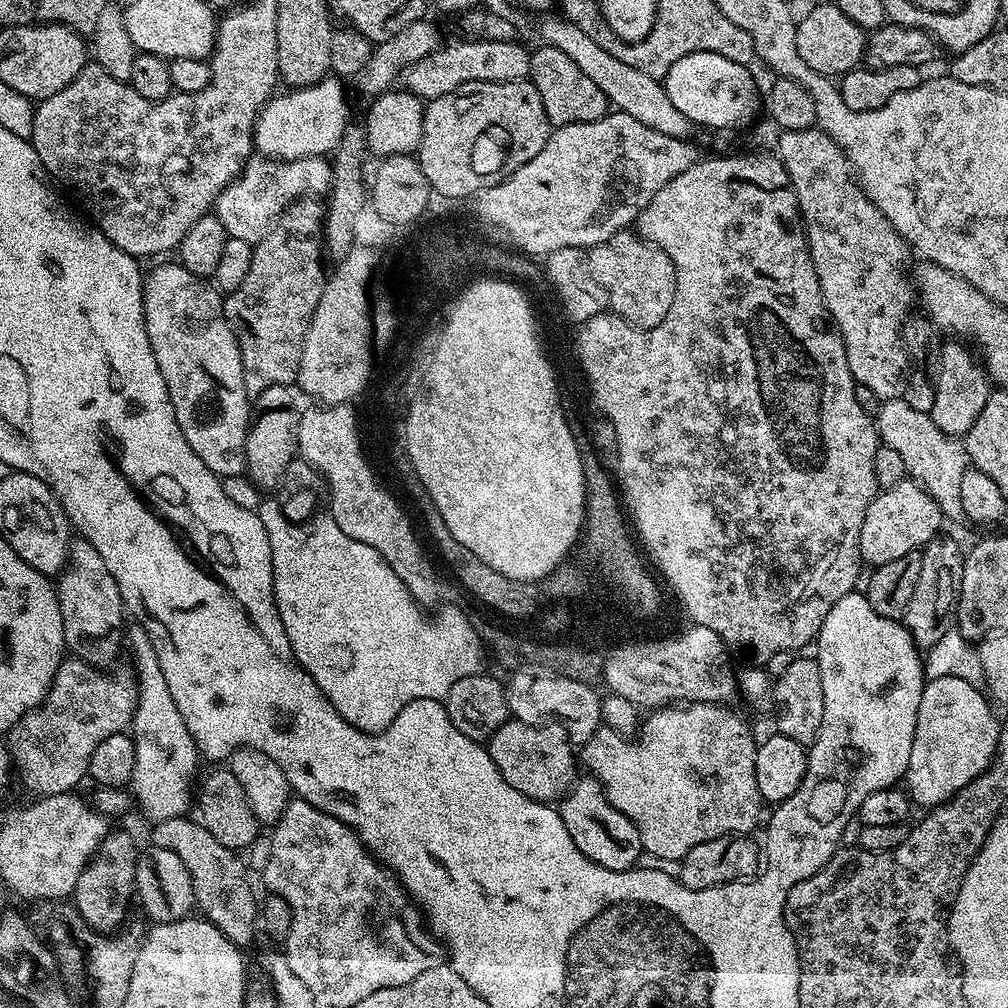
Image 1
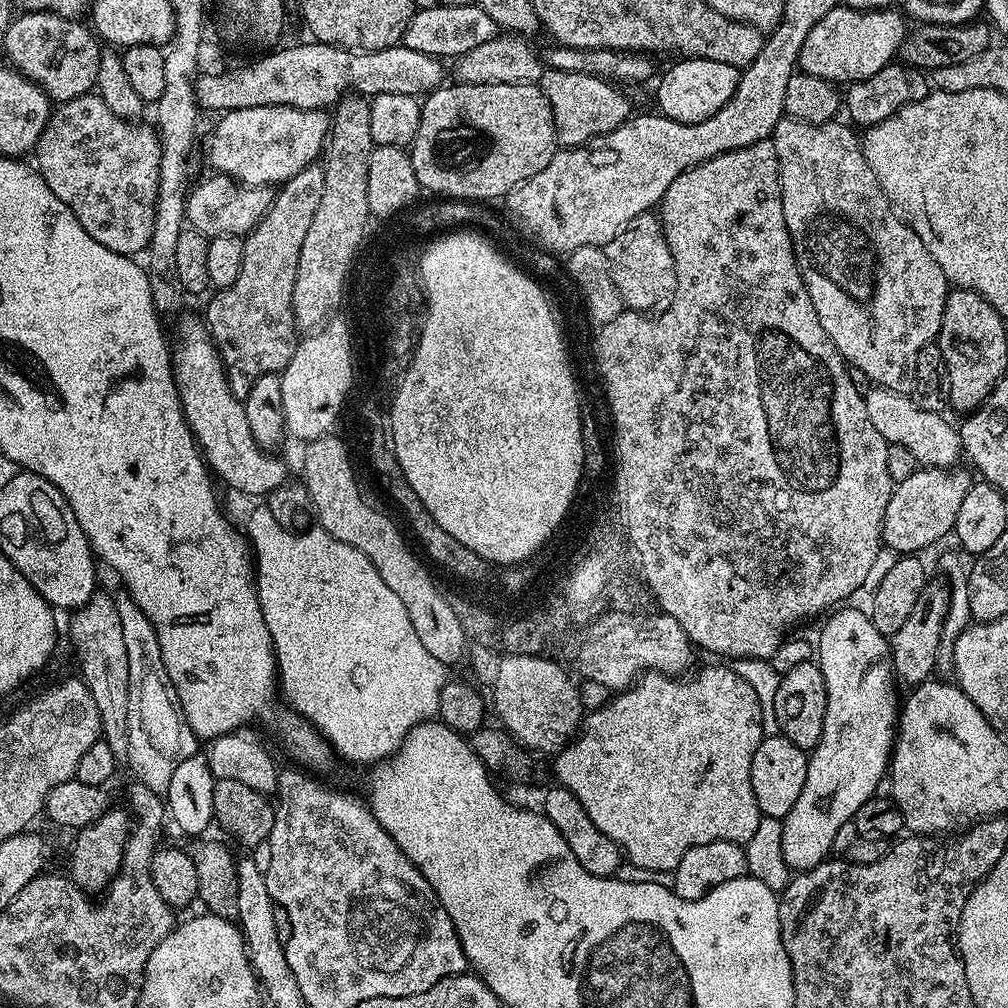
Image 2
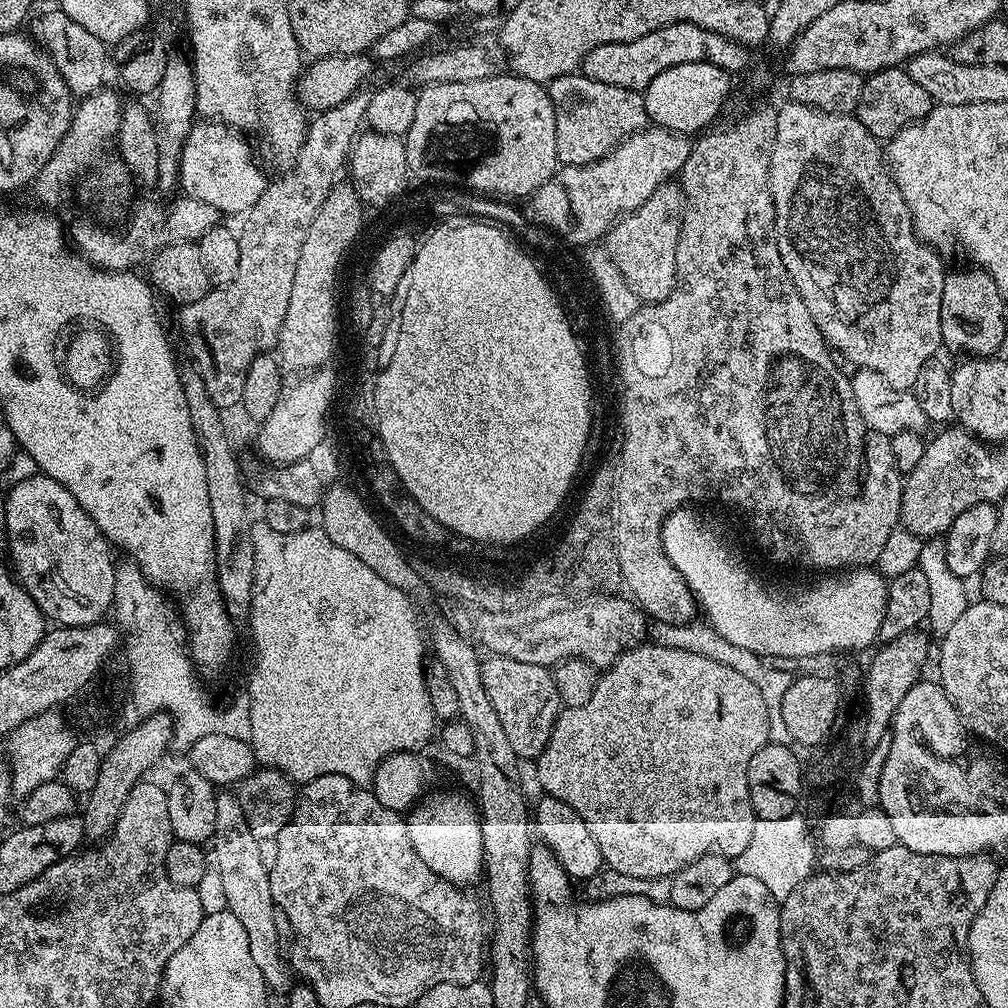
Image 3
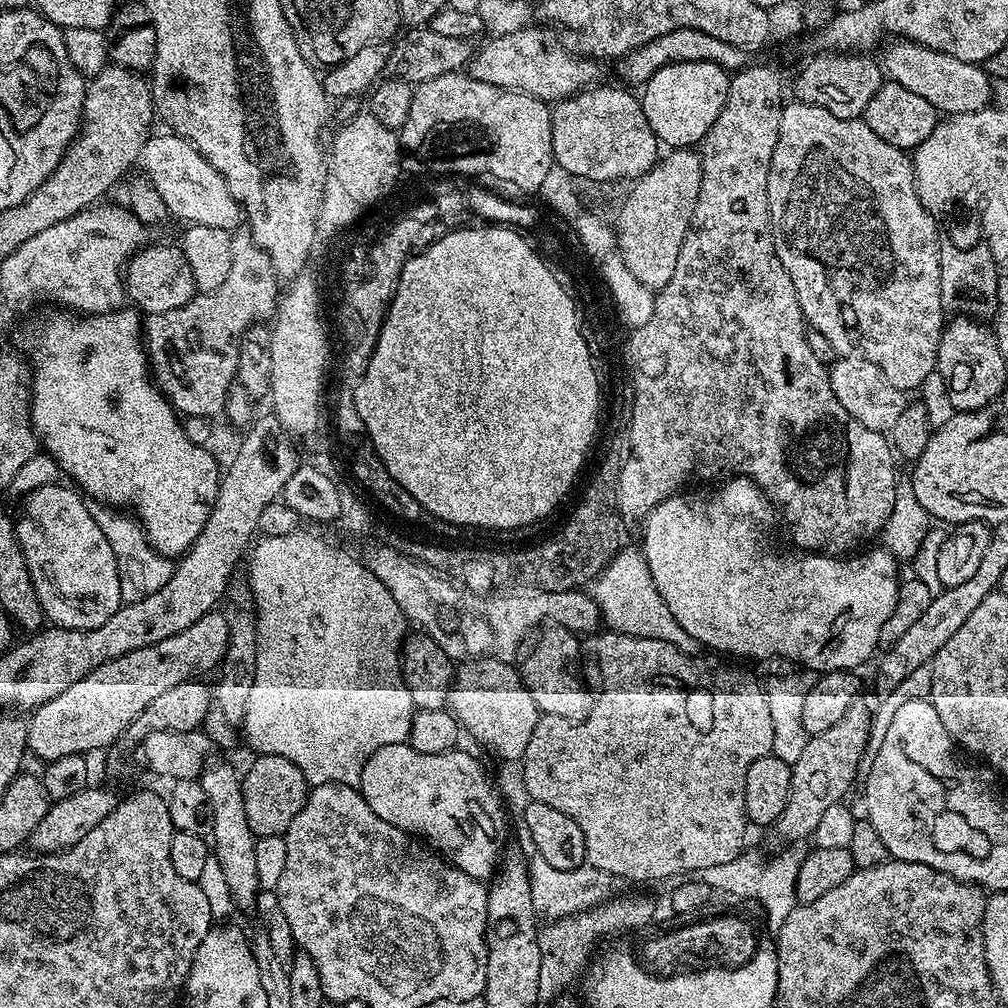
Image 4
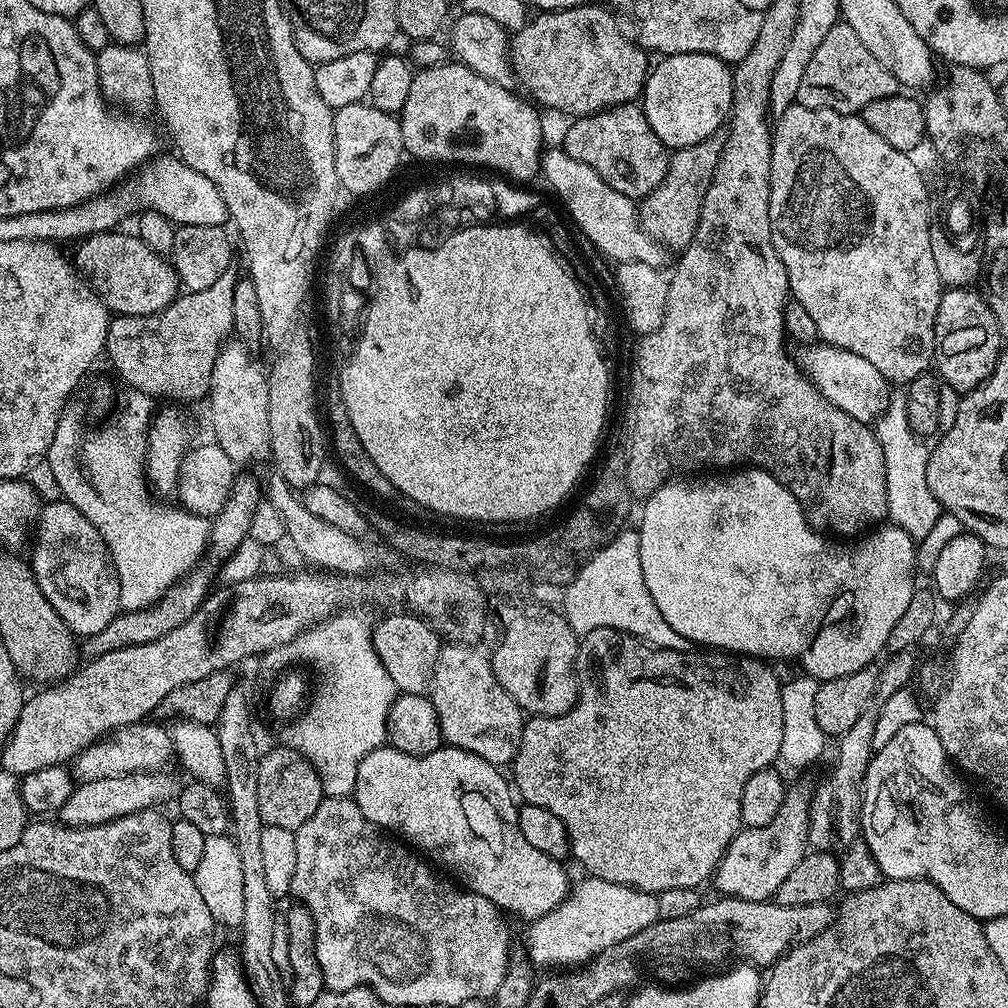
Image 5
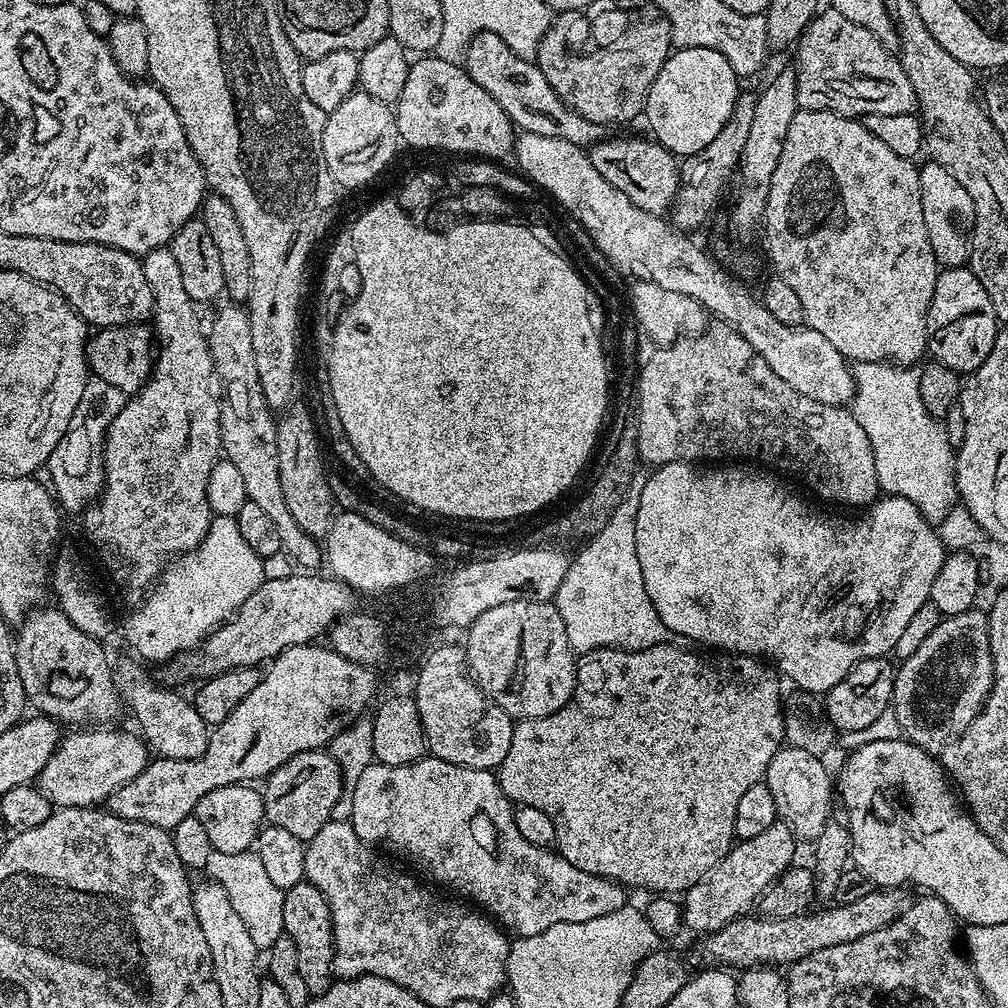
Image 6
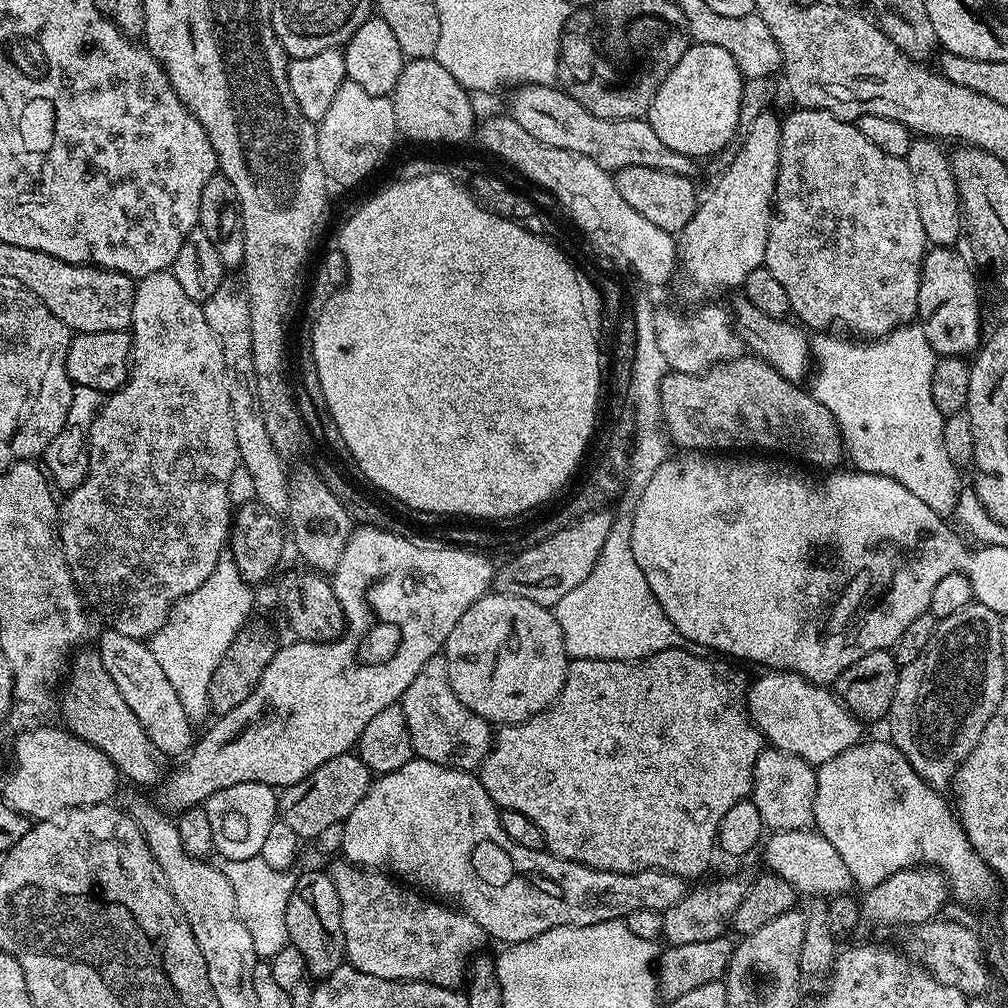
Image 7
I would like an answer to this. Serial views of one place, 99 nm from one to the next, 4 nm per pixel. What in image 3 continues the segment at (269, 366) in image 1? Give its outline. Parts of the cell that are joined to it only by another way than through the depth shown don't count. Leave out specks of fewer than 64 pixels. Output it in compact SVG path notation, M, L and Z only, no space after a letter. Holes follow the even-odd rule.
M361 90L346 102L325 112L317 112L308 121L308 132L304 145L292 167L278 180L269 183L262 198L254 202L249 212L243 213L244 225L238 228L238 274L234 282L213 287L198 302L190 305L192 312L192 364L199 372L209 397L217 408L227 410L236 408L242 398L242 386L246 382L246 370L256 356L271 353L280 340L282 322L286 318L286 305L290 302L290 290L294 286L294 270L298 267L298 254L302 254L302 242L310 222L318 214L329 192L336 187L340 168L345 167L346 157L351 153L358 133L365 123L364 115L368 105L369 93Z

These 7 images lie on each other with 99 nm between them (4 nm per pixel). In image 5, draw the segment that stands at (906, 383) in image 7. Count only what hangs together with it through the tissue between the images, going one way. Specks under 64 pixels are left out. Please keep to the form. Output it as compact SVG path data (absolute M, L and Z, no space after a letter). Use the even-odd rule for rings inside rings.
M893 395L889 399L888 409L875 421L874 431L884 455L887 519L895 527L906 530L906 534L910 534L910 538L918 542L926 538L926 534L930 534L930 529L934 527L934 522L938 522L942 509L938 498L930 494L930 486L926 482L929 445L921 437L916 436L914 430L910 430L903 395Z

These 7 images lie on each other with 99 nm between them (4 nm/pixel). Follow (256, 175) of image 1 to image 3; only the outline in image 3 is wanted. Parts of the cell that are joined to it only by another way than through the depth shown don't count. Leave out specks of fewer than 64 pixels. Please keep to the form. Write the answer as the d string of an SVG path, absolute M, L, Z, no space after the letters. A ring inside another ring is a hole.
M181 195L179 199L180 201L169 212L156 204L144 204L141 208L134 209L128 225L121 232L107 232L100 224L80 220L70 228L71 243L79 255L97 268L106 268L109 272L135 269L137 267L135 264L143 265L149 257L167 244L199 242L202 234L206 234L206 230L217 227L218 213L214 210L214 206L198 202L186 195Z

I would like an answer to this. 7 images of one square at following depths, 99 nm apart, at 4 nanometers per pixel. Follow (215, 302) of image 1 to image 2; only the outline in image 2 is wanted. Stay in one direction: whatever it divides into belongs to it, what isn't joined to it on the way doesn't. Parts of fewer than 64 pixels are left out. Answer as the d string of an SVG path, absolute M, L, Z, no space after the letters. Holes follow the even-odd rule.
M188 316L181 322L180 341L174 344L172 373L176 376L184 421L200 445L205 464L217 477L220 475L234 491L244 496L260 498L268 497L275 488L286 483L289 479L287 466L278 457L272 456L276 454L261 448L254 434L250 434L246 410L230 390L220 351L201 317L199 320L196 316Z

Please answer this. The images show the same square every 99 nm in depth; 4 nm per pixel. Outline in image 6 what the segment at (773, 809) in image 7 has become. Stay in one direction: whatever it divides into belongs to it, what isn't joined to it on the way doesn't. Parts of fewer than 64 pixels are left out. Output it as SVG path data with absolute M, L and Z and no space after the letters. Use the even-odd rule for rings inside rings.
M791 746L781 747L776 759L770 762L763 783L774 798L777 817L796 836L797 841L815 842L822 834L822 826L833 815L834 776L828 773L825 761L819 756Z

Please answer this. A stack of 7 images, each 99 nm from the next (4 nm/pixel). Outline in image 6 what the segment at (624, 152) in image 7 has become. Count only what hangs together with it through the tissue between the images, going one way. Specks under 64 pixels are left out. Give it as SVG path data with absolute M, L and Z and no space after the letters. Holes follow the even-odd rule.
M480 32L468 44L464 52L462 67L506 110L506 114L512 119L513 125L520 132L533 132L534 134L546 134L546 138L562 138L566 142L574 142L581 146L591 146L601 139L601 125L582 118L566 102L554 94L554 86L546 82L546 74L532 61L514 54L502 38L493 32Z

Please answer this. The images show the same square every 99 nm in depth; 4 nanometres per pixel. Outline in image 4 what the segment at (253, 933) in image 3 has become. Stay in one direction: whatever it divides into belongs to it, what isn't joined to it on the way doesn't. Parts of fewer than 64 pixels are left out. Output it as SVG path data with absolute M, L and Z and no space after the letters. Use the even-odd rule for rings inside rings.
M205 763L203 772L198 777L202 790L206 790L206 798L210 802L212 811L212 831L210 833L210 844L214 849L215 858L221 863L222 872L226 876L226 884L232 899L235 900L237 909L248 908L256 900L256 895L261 895L262 889L259 884L257 863L255 862L255 846L257 836L250 830L250 822L246 822L246 802L242 798L242 776L235 772L228 764Z

